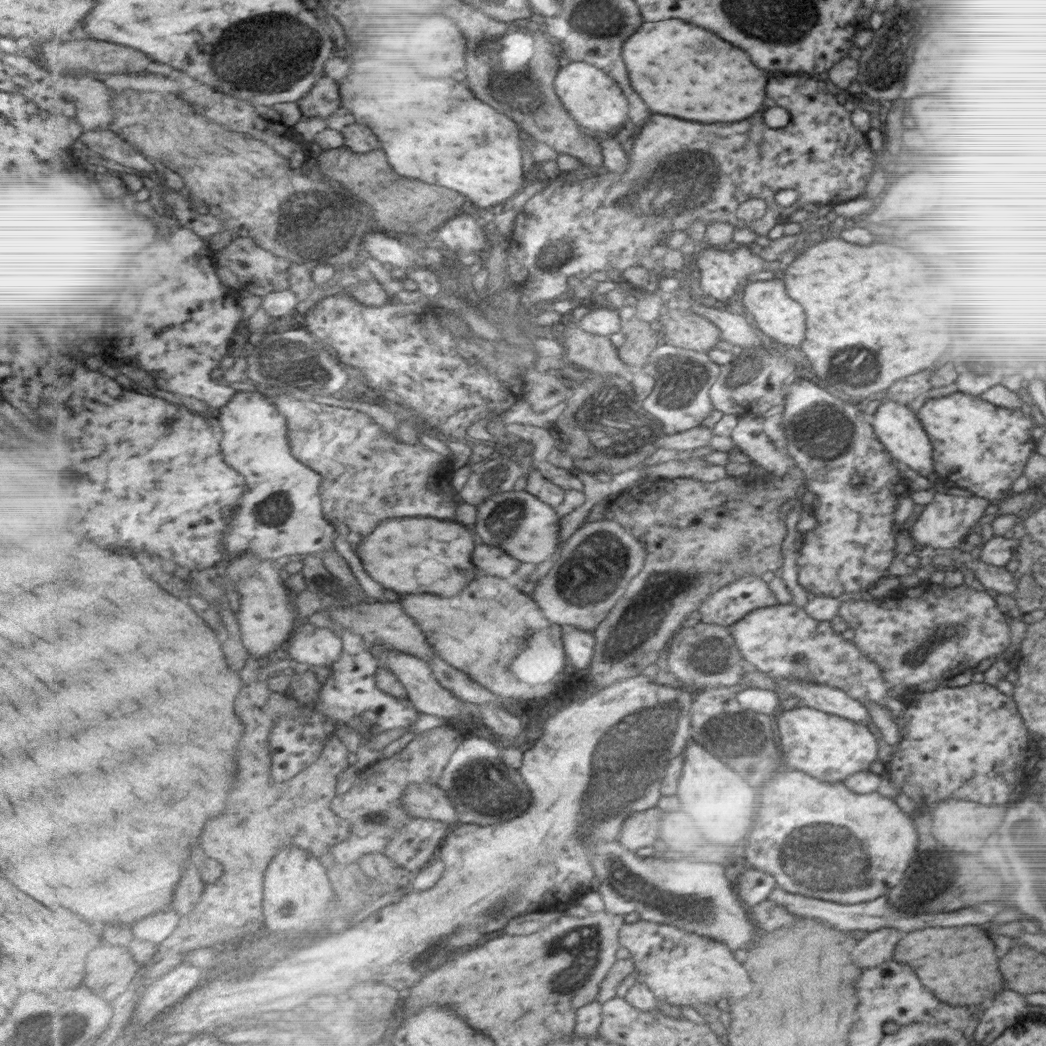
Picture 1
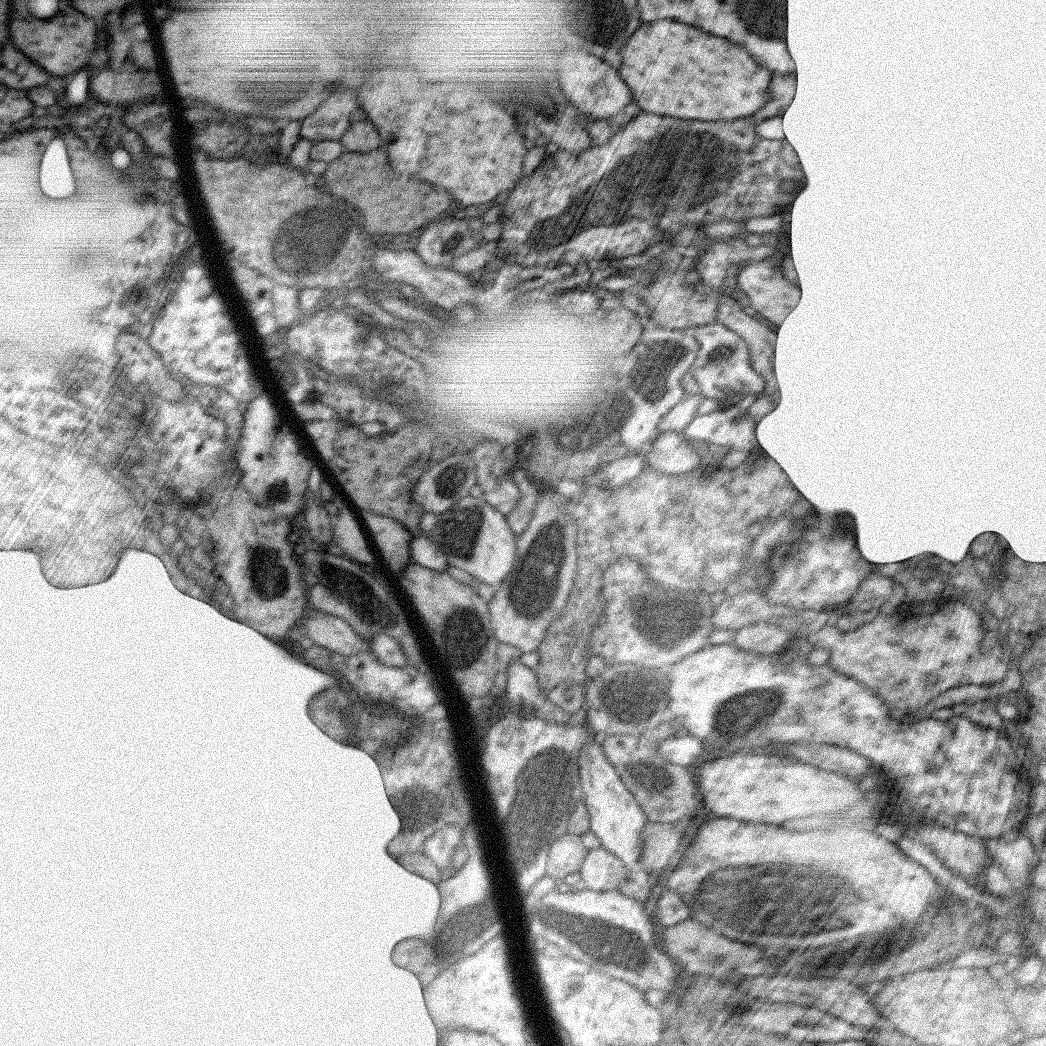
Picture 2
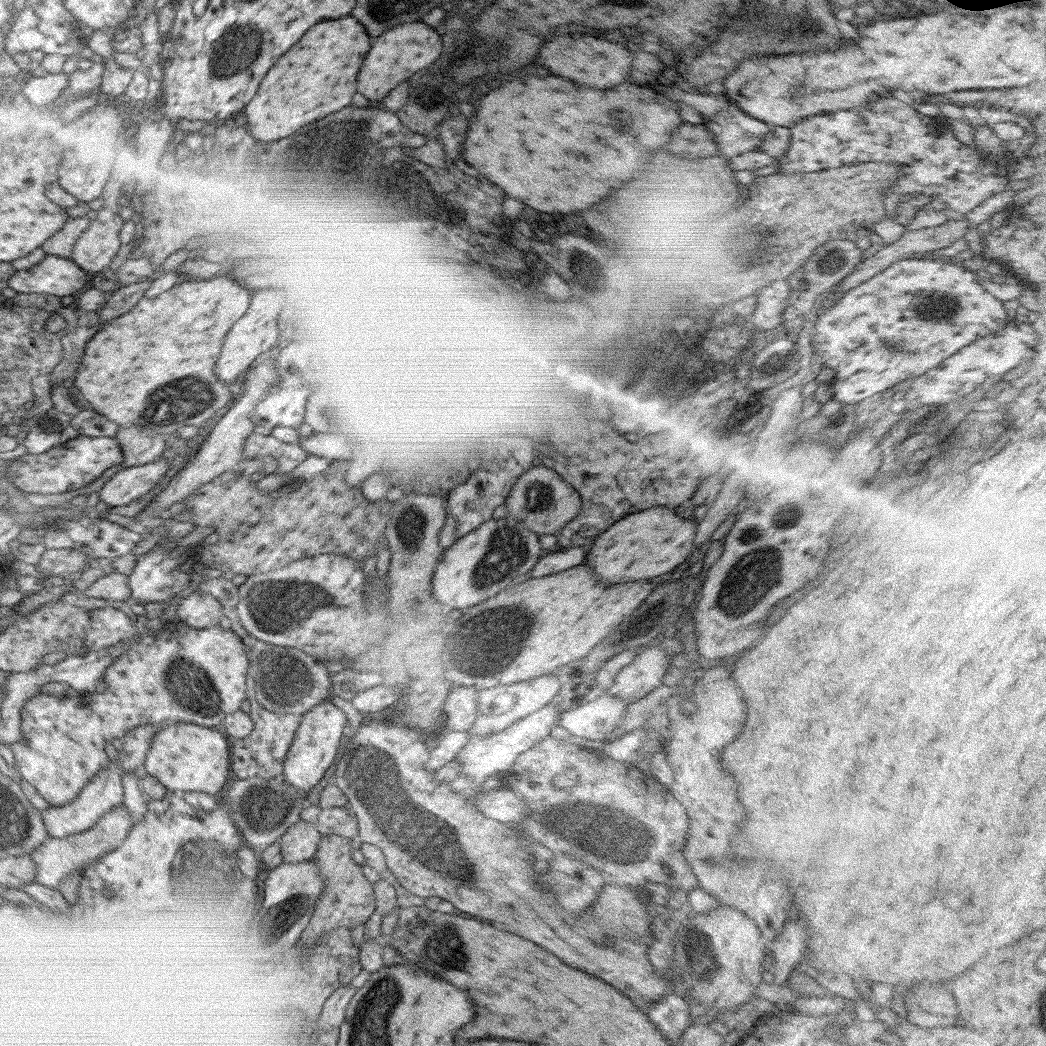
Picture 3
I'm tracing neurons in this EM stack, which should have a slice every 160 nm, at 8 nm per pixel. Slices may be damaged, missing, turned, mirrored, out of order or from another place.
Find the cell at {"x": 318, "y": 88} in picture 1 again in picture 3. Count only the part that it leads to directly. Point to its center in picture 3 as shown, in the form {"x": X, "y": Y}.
{"x": 734, "y": 131}

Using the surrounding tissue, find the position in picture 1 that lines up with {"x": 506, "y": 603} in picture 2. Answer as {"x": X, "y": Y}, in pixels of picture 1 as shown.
{"x": 570, "y": 590}

